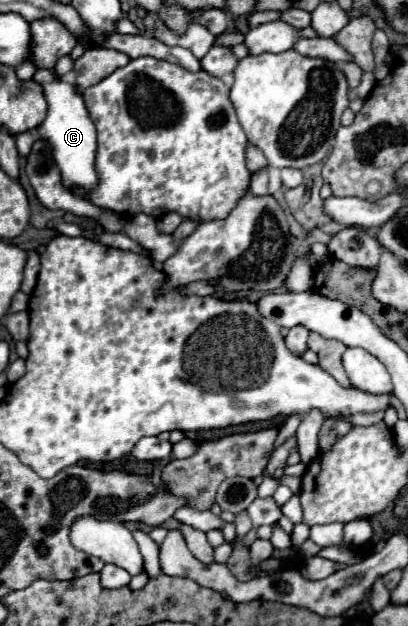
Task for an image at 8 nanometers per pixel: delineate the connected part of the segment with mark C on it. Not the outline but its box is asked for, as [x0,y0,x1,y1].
[34,68,98,192]

